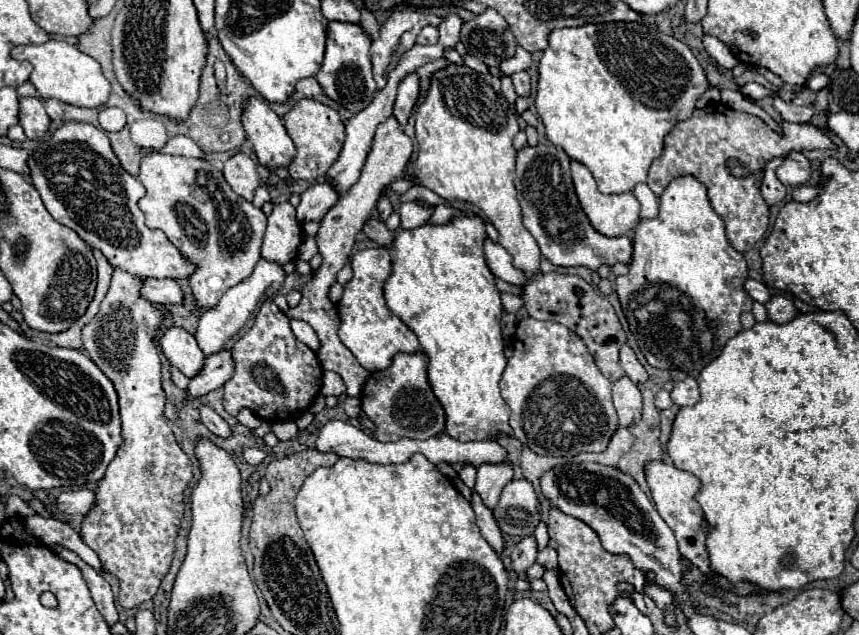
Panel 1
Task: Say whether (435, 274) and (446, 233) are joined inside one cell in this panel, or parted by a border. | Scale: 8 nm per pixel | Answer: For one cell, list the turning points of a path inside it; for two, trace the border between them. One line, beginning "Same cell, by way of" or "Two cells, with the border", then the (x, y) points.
Same cell, by way of (439, 246)

